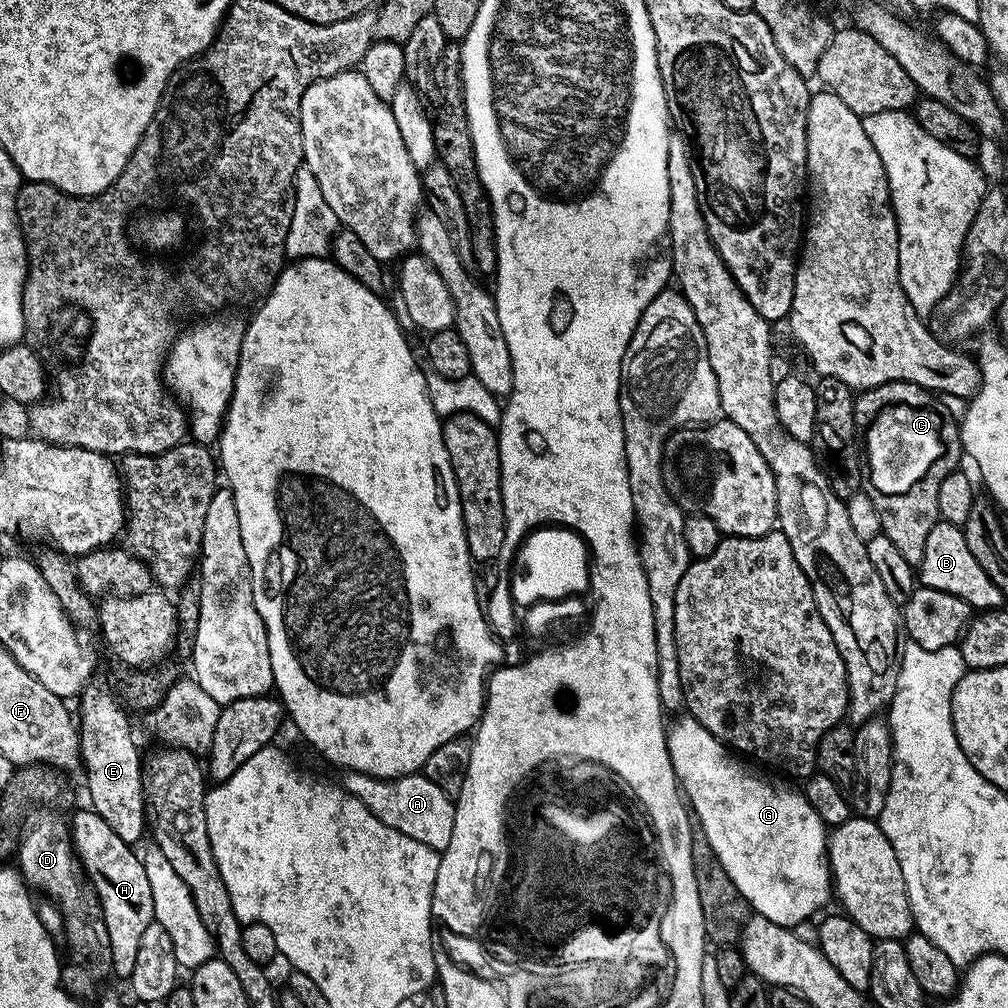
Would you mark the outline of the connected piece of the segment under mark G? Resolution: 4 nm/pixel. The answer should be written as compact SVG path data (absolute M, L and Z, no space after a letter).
M684 714L681 715L679 719L680 718L681 720L678 721L673 728L671 725L666 732L670 762L674 766L674 774L676 775L679 787L682 789L683 795L686 797L687 803L690 805L691 811L698 821L698 826L706 834L706 838L710 842L710 846L714 850L718 862L722 862L726 874L730 874L730 882L734 882L734 886L738 886L742 898L748 903L749 909L751 909L755 915L765 916L766 918L770 918L770 922L778 922L778 926L790 929L794 929L798 923L811 921L813 917L815 917L815 912L818 911L828 899L831 901L834 896L832 869L828 867L828 837L830 832L822 822L822 818L818 818L818 814L814 814L814 806L810 806L810 802L806 802L803 791L796 789L795 792L790 785L779 784L778 781L771 780L768 776L763 776L763 774L759 772L759 770L761 771L759 767L753 766L747 759L737 755L727 744L724 744L718 738L714 738L714 734L710 734L710 730L706 730L706 726L699 724L694 717Z

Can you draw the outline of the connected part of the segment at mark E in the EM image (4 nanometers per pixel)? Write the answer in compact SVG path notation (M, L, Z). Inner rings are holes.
M97 682L89 683L88 687L85 688L84 691L81 692L78 697L78 703L80 703L80 716L78 712L78 731L80 733L80 757L82 759L83 771L85 770L88 771L88 796L90 799L92 799L92 804L90 804L90 808L91 808L91 811L97 812L103 818L103 820L106 822L106 826L110 826L110 830L114 830L114 834L118 834L118 838L122 838L122 842L126 842L127 844L136 846L136 845L139 845L138 843L139 840L142 839L143 836L146 836L146 817L144 814L144 774L145 774L146 768L145 768L145 765L142 763L142 756L140 760L140 748L138 745L136 745L135 738L132 737L132 724L130 721L128 721L128 717L130 717L129 713L125 711L125 709L122 707L121 701L116 698L111 687L105 686L105 688L103 688L102 685L96 684L96 683Z

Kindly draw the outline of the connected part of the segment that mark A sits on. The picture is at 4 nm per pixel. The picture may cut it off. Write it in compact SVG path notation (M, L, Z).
M348 772L345 777L342 780L344 789L358 797L368 807L370 814L374 814L378 822L386 822L390 830L398 830L398 834L406 834L406 838L414 838L414 842L422 842L422 846L430 846L439 853L450 846L456 806L453 797L434 786L430 778L413 774L399 776L396 780L379 780L376 776L361 772Z

